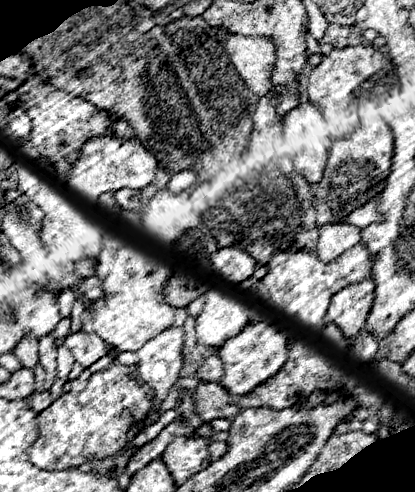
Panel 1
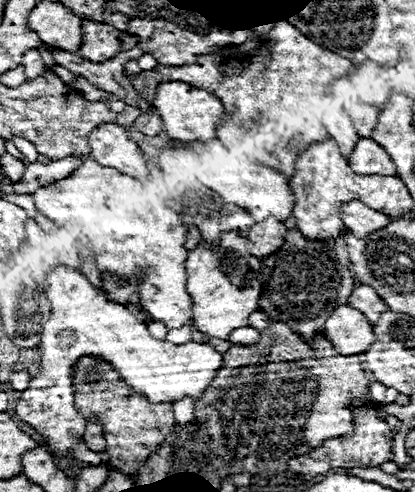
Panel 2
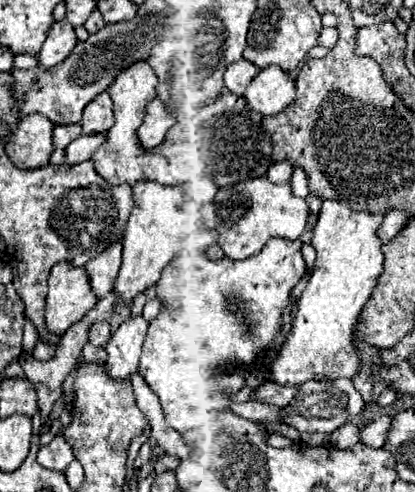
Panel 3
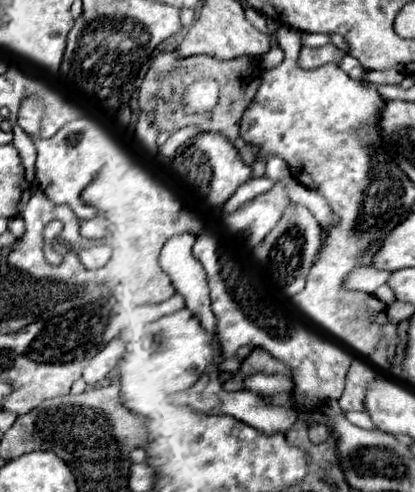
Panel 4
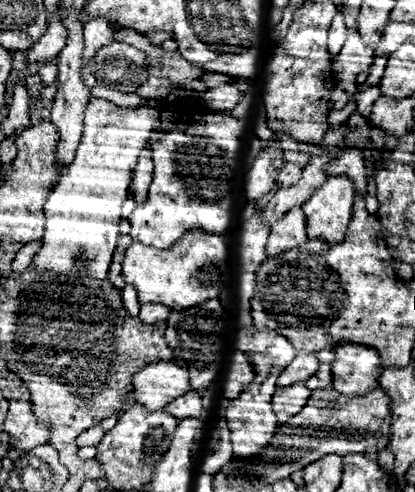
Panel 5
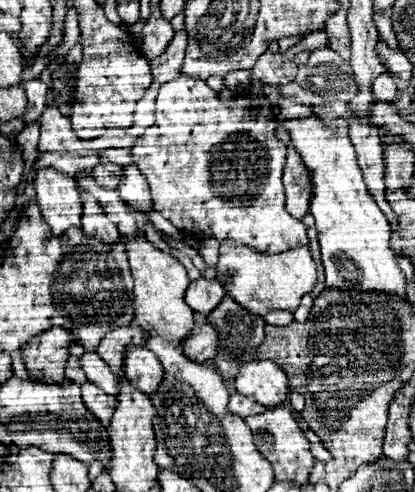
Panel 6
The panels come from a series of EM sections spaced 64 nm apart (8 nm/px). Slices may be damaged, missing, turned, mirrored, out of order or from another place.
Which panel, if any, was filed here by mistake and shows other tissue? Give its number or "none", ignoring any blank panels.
4

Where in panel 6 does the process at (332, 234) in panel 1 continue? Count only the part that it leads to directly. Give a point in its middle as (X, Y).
(142, 367)

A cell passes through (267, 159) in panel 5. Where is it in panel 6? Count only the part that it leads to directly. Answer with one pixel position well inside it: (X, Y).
(135, 189)

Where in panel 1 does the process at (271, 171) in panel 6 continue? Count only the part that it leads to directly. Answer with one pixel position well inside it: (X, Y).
(134, 266)

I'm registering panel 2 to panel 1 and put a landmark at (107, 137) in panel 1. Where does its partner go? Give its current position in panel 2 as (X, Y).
(173, 392)

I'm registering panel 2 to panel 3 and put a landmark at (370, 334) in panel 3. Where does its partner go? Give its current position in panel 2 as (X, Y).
(89, 382)

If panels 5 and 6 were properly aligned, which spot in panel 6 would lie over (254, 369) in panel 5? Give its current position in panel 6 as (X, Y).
(131, 368)

